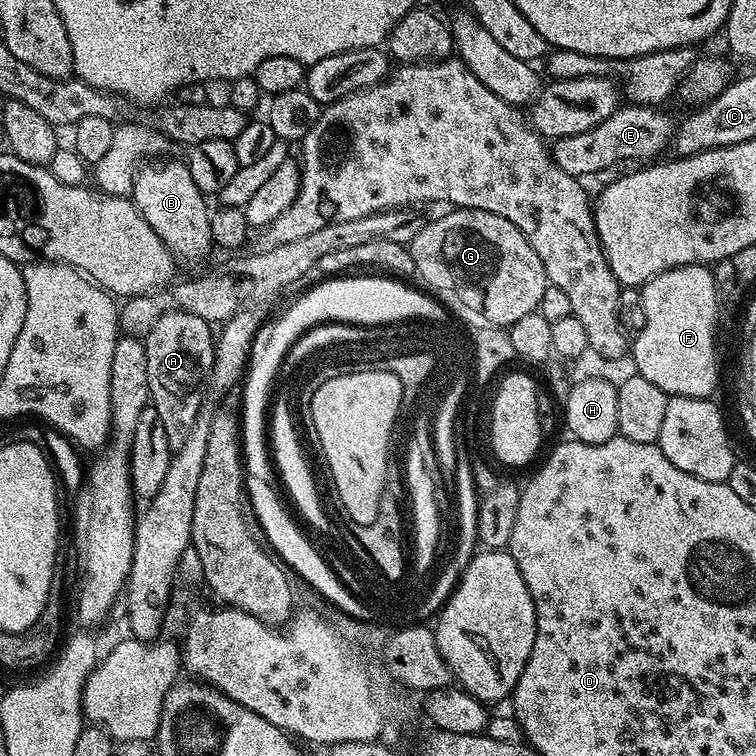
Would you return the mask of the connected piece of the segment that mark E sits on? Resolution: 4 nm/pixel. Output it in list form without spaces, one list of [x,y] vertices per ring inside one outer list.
[[[629,103],[621,106],[614,114],[610,114],[610,118],[606,118],[606,122],[598,122],[598,126],[582,130],[582,134],[570,134],[555,141],[550,148],[554,162],[558,162],[558,166],[562,166],[566,174],[585,178],[584,176],[592,176],[595,172],[604,172],[623,160],[647,161],[652,158],[647,156],[654,155],[667,144],[669,147],[674,140],[674,120],[660,111],[664,110],[647,104]]]

